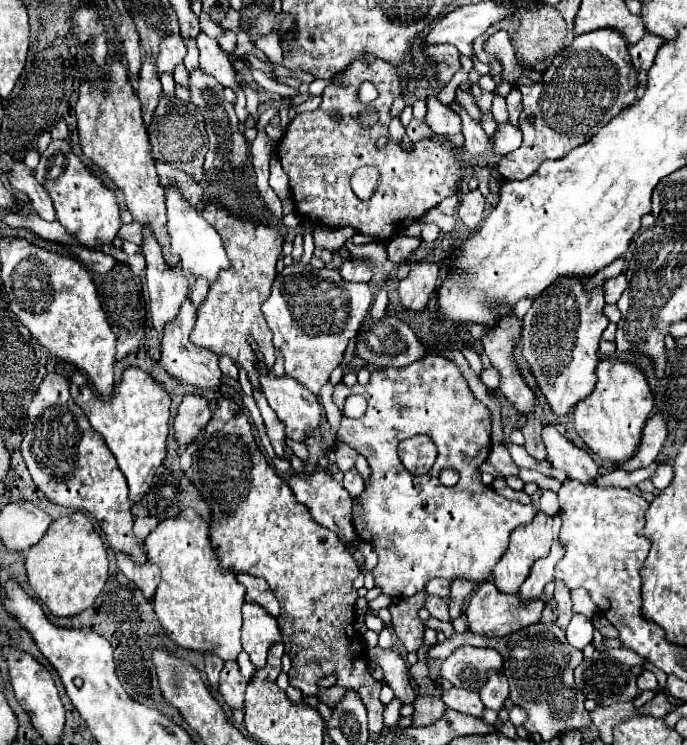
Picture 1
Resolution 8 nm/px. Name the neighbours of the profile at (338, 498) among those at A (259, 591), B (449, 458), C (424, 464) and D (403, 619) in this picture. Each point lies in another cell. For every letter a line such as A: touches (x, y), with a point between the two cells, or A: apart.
A: apart
B: touches (352, 520)
C: apart
D: apart

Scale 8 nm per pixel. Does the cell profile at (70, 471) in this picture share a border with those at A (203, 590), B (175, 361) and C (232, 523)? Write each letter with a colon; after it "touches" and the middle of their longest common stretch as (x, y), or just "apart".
A: touches (143, 551)
B: apart
C: apart

